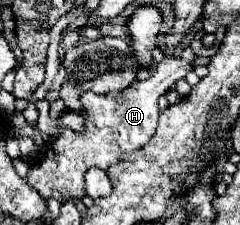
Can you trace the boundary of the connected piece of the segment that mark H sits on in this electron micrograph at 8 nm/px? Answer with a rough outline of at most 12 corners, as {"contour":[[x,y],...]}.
{"contour":[[165,58],[125,92],[85,92],[85,134],[63,130],[27,184],[83,198],[83,176],[143,148],[157,100],[193,70]]}

